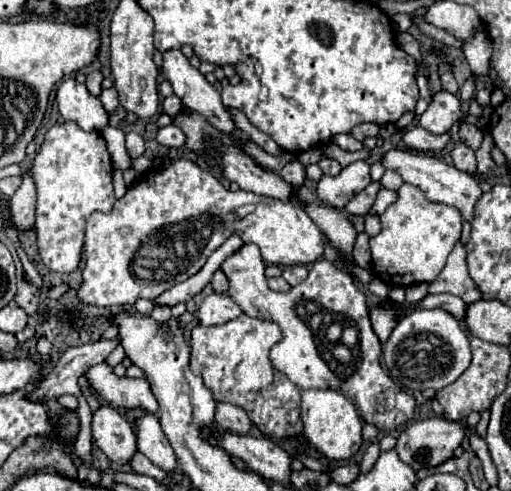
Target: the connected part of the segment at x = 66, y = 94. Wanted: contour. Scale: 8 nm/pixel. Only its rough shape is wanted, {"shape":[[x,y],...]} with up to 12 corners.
{"shape":[[75,78],[57,88],[61,116],[101,132],[109,112]]}

